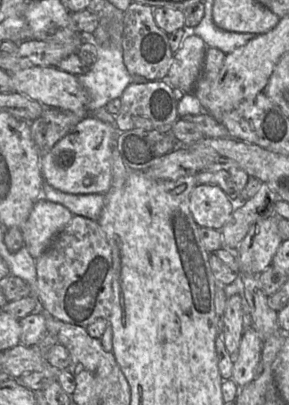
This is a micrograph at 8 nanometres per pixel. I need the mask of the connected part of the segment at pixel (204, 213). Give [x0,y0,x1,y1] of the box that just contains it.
[190,184,236,230]

